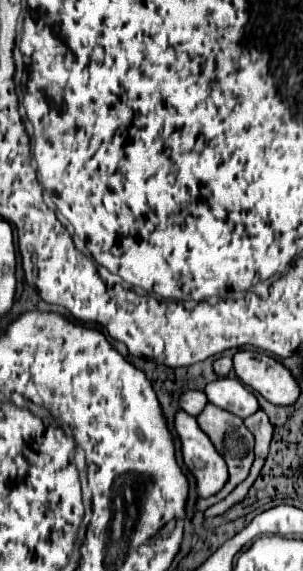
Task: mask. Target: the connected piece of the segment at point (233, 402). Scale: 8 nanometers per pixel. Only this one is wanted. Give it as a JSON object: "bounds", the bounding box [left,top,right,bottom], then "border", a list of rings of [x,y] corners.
{"bounds":[205,378,259,418],"border":[[[221,378],[207,384],[205,394],[211,404],[229,410],[239,418],[247,418],[259,410],[259,402],[255,394],[245,388],[237,378]]]}

